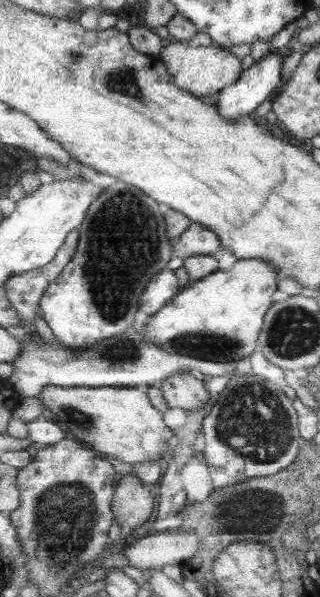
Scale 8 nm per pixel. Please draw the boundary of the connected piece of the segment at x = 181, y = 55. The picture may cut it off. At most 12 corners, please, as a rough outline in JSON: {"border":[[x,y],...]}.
{"border":[[172,40],[159,57],[197,97],[239,80],[241,59],[219,45]]}

